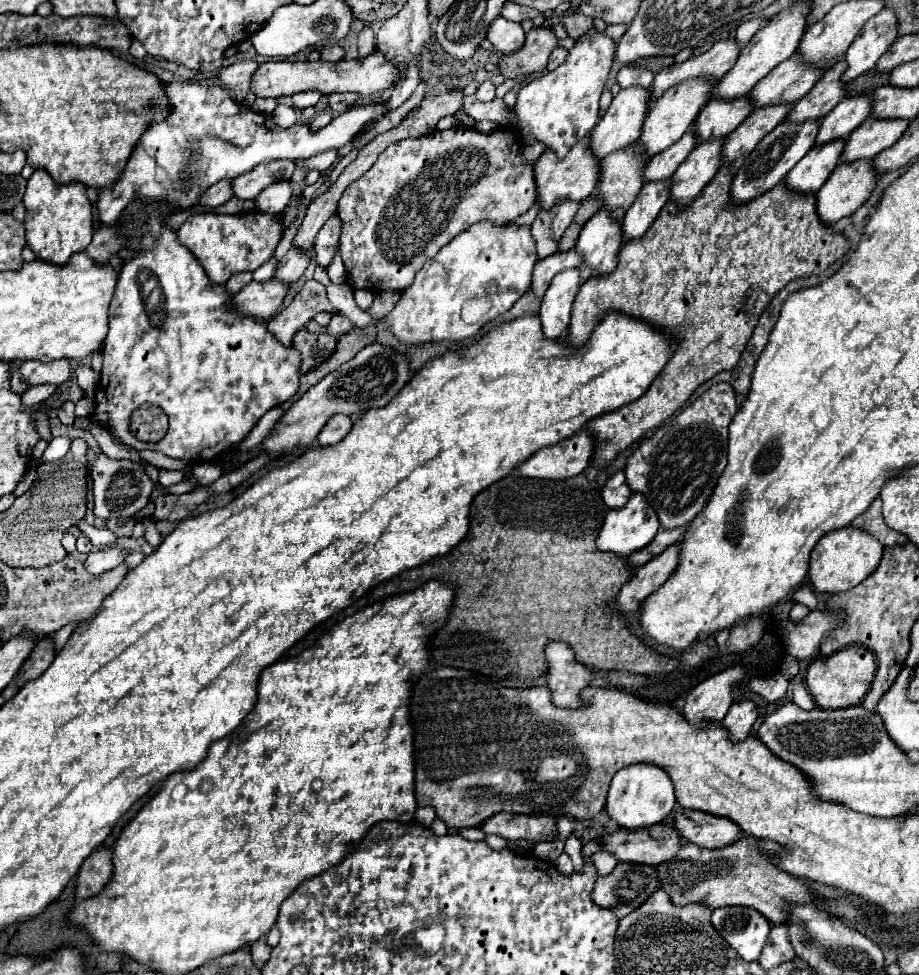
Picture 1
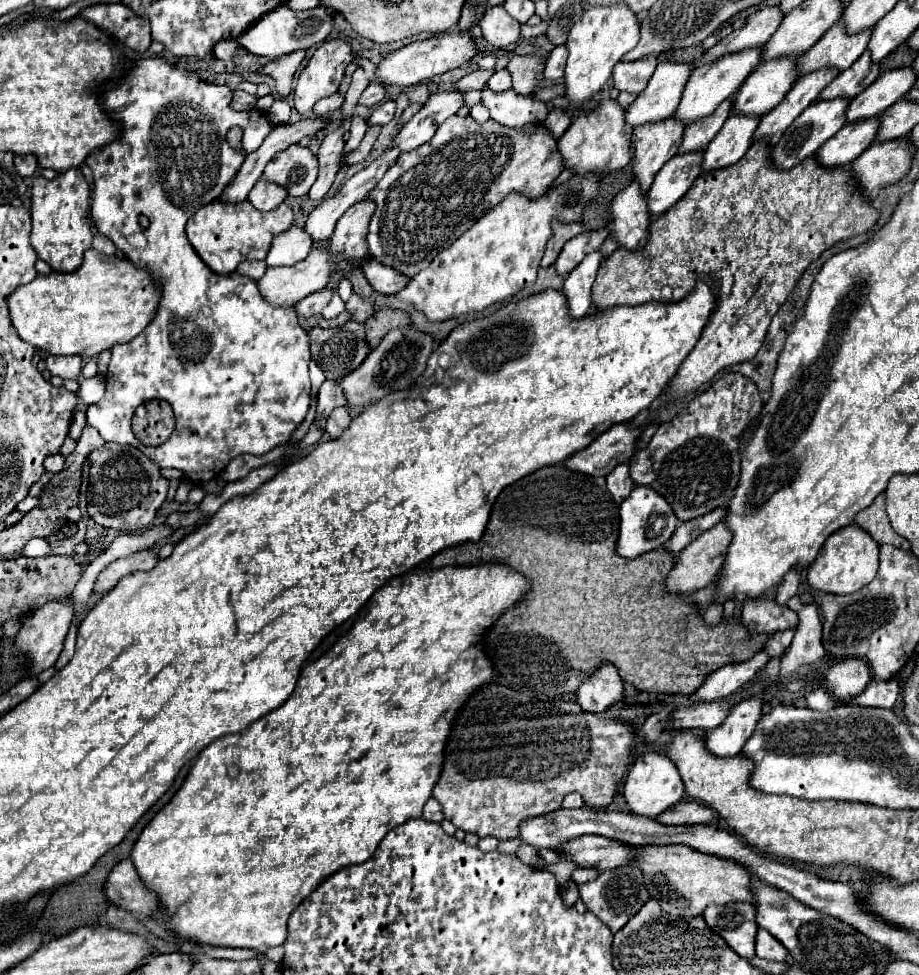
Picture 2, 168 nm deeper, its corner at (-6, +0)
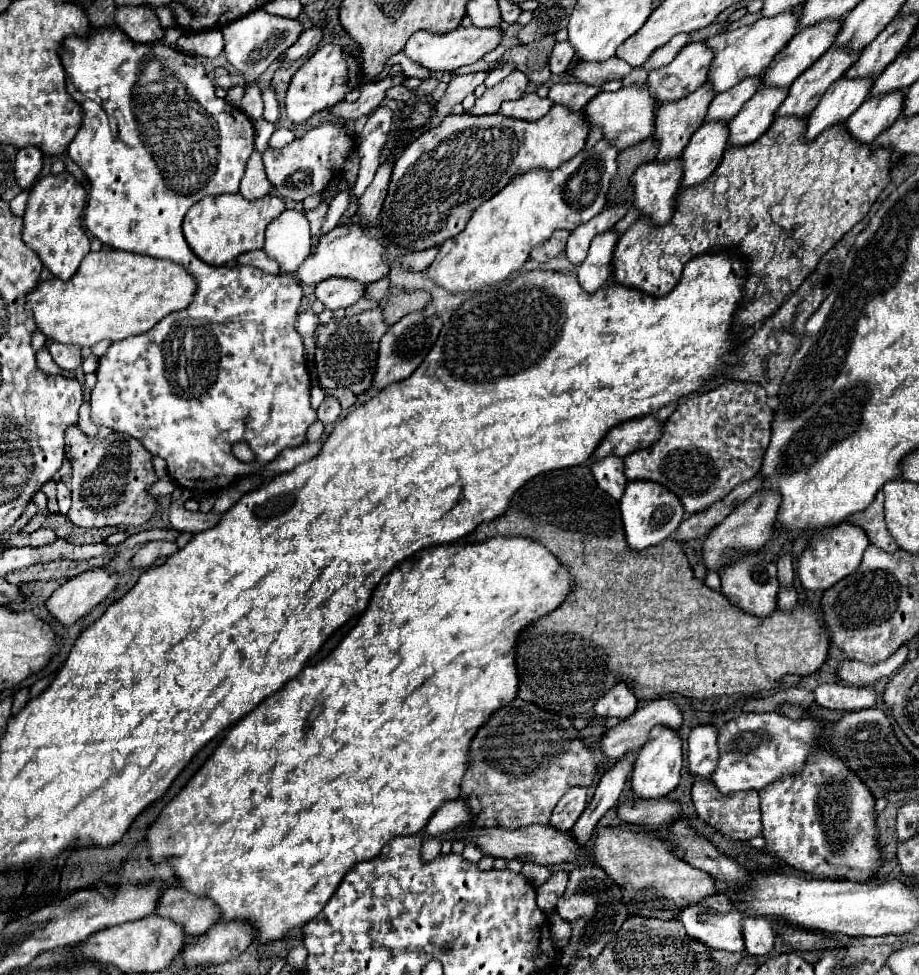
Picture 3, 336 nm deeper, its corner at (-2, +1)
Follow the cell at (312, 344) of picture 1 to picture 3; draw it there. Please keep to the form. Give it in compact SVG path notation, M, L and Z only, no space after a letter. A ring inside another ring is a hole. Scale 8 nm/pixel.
M367 310L353 318L331 318L327 324L319 324L315 332L315 366L319 372L319 384L323 388L349 388L355 394L369 390L375 372L377 346L385 332L387 326L381 318L381 310Z

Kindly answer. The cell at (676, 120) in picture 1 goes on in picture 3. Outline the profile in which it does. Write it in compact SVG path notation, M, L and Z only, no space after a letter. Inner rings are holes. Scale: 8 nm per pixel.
M799 6L791 10L791 14L781 14L779 18L763 18L751 26L713 36L707 42L707 46L715 52L707 74L707 82L711 84L713 92L721 94L723 90L737 86L745 78L759 76L763 72L763 66L767 66L767 62L775 58L775 50L779 50L779 46L785 46L795 34L795 14L799 14Z

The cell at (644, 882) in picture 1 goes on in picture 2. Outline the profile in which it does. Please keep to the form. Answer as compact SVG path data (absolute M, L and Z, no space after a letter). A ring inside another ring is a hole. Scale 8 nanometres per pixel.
M623 865L617 869L603 871L593 881L581 883L579 897L585 903L587 911L597 915L599 921L603 921L611 929L611 933L617 933L645 905L645 901L649 899L649 893L643 883L643 873L635 865Z

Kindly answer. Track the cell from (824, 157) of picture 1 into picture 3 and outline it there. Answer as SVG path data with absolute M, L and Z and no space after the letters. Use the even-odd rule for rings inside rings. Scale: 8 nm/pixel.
M887 94L887 98L875 98L875 102L865 100L847 118L847 134L861 144L871 144L901 116L901 110L903 94Z

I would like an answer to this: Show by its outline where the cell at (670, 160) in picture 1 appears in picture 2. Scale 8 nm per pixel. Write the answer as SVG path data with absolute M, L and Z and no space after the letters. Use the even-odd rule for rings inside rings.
M731 99L723 101L711 115L699 119L699 123L691 123L691 127L685 129L685 137L679 151L683 153L683 151L705 149L707 143L719 133L729 115L731 115Z

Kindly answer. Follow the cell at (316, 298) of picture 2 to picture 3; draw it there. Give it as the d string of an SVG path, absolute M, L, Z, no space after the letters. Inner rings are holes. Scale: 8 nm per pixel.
M329 278L327 282L315 286L315 296L329 310L347 308L355 304L359 298L363 298L363 292L365 292L365 284L355 280L345 280L345 278Z

